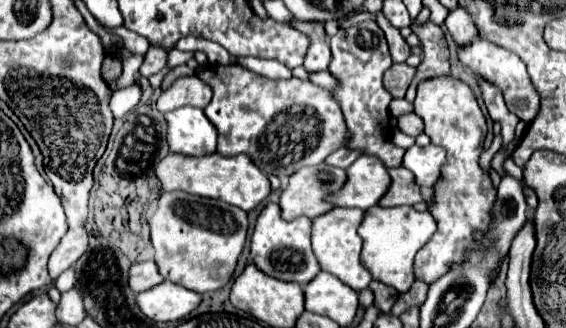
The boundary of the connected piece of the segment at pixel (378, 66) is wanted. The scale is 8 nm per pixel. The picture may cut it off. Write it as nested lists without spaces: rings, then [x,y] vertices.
[[[360,21],[350,25],[348,29],[340,29],[330,39],[330,45],[332,45],[330,73],[340,81],[340,87],[332,93],[342,107],[348,131],[352,133],[348,147],[364,149],[364,153],[380,157],[386,167],[400,167],[404,149],[392,145],[390,141],[392,127],[388,105],[392,101],[392,95],[382,85],[382,75],[392,65],[382,29],[374,21]]]

